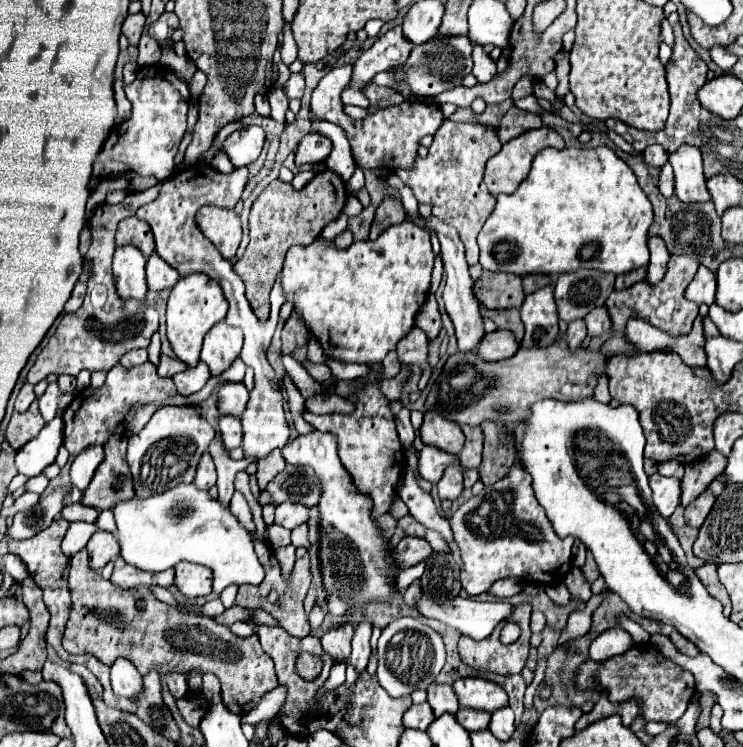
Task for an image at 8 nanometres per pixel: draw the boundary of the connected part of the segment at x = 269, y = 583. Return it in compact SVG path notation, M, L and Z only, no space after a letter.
M240 471L239 474L237 474L237 478L234 480L234 487L243 492L243 496L247 498L249 508L251 508L251 512L253 512L253 522L255 522L255 528L257 528L257 530L251 532L251 536L253 536L255 552L257 552L257 556L259 556L259 560L261 560L261 566L265 566L265 572L267 572L267 574L265 574L265 580L263 580L259 586L243 584L243 586L239 588L237 604L239 604L239 606L245 606L245 608L253 608L253 610L261 608L261 610L269 612L271 616L277 618L279 626L285 628L291 636L303 638L303 636L309 634L309 622L307 622L307 616L305 616L305 612L303 612L303 598L305 598L305 594L307 594L307 590L309 590L309 584L311 584L311 578L309 578L309 556L299 558L299 560L295 562L295 566L293 566L291 576L283 580L281 564L279 564L279 560L275 558L269 542L263 538L263 534L265 534L265 522L263 522L263 518L261 518L261 504L259 504L259 502L255 500L255 496L251 494L249 475L246 471Z

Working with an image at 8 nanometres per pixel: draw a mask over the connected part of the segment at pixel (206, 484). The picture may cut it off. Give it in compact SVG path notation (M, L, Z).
M209 452L203 454L201 462L199 462L199 468L197 468L197 476L193 480L193 484L201 490L209 490L213 488L217 482L217 472L215 472L215 464L213 464L213 458Z

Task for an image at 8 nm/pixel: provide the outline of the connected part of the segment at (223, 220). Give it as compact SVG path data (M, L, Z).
M203 206L197 212L197 224L201 232L217 246L225 260L231 260L241 244L241 224L233 210L221 210L217 206Z

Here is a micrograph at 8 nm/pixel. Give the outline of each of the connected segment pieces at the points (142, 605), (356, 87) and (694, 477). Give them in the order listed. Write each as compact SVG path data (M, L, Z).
M87 550L71 558L69 588L73 608L63 636L63 648L71 654L93 654L107 666L123 654L141 674L151 670L159 674L213 672L223 686L223 704L237 714L253 710L257 700L277 686L273 660L261 648L257 634L239 638L213 618L181 614L177 608L157 600L149 588L121 590L87 566Z
M395 26L393 30L377 38L377 42L369 50L365 50L361 58L353 64L353 80L351 80L351 86L341 96L343 104L355 104L355 106L367 108L369 100L365 98L361 88L369 84L377 72L403 66L411 48L413 44L409 44L409 40L401 36L401 26Z
M717 450L709 452L705 458L693 464L687 464L685 476L681 480L681 506L685 508L701 492L705 492L707 486L713 482L713 478L725 470L725 464L727 464L727 458Z

